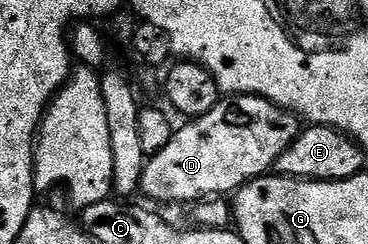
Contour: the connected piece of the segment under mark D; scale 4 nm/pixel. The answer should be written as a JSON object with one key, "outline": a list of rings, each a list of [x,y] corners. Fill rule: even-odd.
{"outline":[[[237,94],[227,95],[218,104],[213,106],[212,110],[208,111],[208,113],[194,119],[187,119],[184,124],[186,125],[183,128],[181,125],[175,131],[172,142],[168,142],[168,146],[164,146],[164,150],[160,150],[146,161],[146,169],[142,172],[142,187],[140,192],[141,195],[146,195],[150,200],[159,200],[162,204],[170,204],[175,200],[178,204],[186,204],[189,200],[201,202],[207,198],[217,197],[219,194],[226,194],[222,192],[230,192],[229,194],[237,193],[238,189],[243,188],[249,180],[255,180],[257,176],[267,175],[277,165],[280,154],[284,154],[284,150],[288,150],[288,146],[292,146],[292,142],[297,138],[300,131],[299,117],[289,112],[286,108],[281,108],[279,104],[274,104],[262,96],[240,96]]]}

